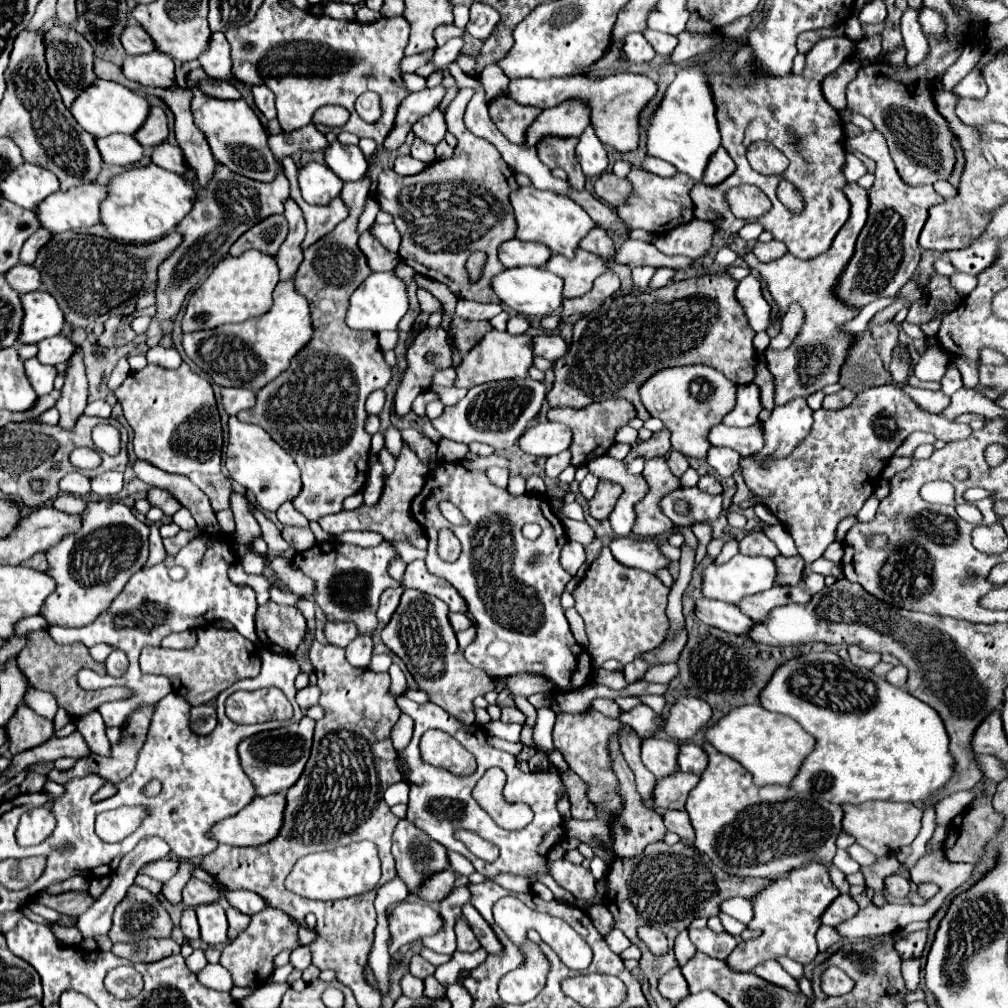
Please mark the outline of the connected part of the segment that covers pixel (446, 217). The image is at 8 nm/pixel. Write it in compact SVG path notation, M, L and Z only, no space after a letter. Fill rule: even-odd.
M472 88L460 90L456 102L452 102L446 112L448 132L452 132L458 140L454 156L448 160L436 160L424 172L408 178L394 170L380 172L376 200L382 210L394 216L394 224L402 234L398 254L408 266L422 276L446 284L458 298L498 302L498 296L492 290L492 278L504 270L498 260L498 246L516 236L516 218L510 194L518 190L518 184L514 170L502 160L496 146L466 130L462 116L472 96ZM474 250L488 254L488 262L478 282L470 282L466 272L466 260Z

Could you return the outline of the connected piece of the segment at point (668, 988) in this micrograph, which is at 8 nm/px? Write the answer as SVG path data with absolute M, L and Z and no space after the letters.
M674 968L660 978L658 992L664 998L668 998L672 1004L678 1004L682 998L688 996L688 984L686 984L686 978L682 976L680 968Z

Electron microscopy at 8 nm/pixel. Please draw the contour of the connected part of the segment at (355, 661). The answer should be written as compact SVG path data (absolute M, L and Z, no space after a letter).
M358 634L348 646L346 646L346 660L354 666L354 668L366 668L370 664L370 656L372 656L372 636L368 634Z

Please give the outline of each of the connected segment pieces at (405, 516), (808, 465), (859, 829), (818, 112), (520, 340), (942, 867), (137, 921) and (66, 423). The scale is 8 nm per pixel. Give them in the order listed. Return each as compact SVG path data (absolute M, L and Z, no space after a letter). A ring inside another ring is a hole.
M404 444L402 454L396 460L394 472L386 478L384 494L382 494L378 506L372 506L372 508L370 506L360 506L358 510L342 510L342 512L320 518L318 524L322 526L322 530L326 530L326 532L330 532L334 536L340 536L346 530L374 530L374 532L380 532L384 536L384 540L402 540L402 542L410 542L418 550L426 550L428 538L426 538L424 530L420 528L420 524L414 520L412 510L410 510L410 502L414 500L414 496L424 486L426 474L428 474L428 470L424 468L424 464Z
M886 384L860 392L846 408L816 410L812 432L786 458L758 464L756 454L744 456L740 460L742 478L780 520L794 538L798 554L810 564L836 540L838 522L854 516L872 496L888 460L914 430L928 430L944 442L964 440L972 434L970 424L942 420L942 416L922 410L900 386Z
M868 800L862 804L842 804L844 820L842 830L850 834L856 844L872 852L874 856L894 854L904 846L910 846L922 828L922 810L908 802L888 802L888 800Z
M832 36L832 38L824 38L824 40L820 40L820 42L818 42L818 44L816 44L816 46L814 46L814 48L812 48L812 50L810 50L810 52L808 52L808 54L806 54L806 68L804 68L804 72L802 72L802 74L798 74L798 76L796 76L796 74L790 74L790 76L786 76L786 78L780 78L780 80L772 80L772 78L766 78L766 76L760 76L760 78L756 78L756 84L752 84L752 88L740 88L740 80L742 80L742 74L744 74L744 68L748 68L748 56L750 56L750 54L752 54L752 48L750 48L750 46L748 46L748 48L742 48L742 50L740 50L740 52L738 52L738 54L736 54L736 56L734 56L734 60L732 60L732 68L734 68L734 72L736 72L736 78L732 78L732 80L730 80L730 84L728 84L728 86L724 86L724 82L722 82L722 80L720 80L720 76L712 76L712 88L714 88L714 96L716 96L716 106L718 106L718 124L720 124L720 134L722 134L722 146L724 146L724 148L726 148L726 152L728 152L728 154L730 154L730 158L732 158L732 160L734 160L734 162L736 162L736 172L734 172L734 174L732 174L732 176L730 176L730 178L728 178L728 180L724 180L724 184L718 184L718 186L716 186L716 188L708 188L708 186L704 186L704 184L696 184L696 186L694 186L694 188L692 188L692 192L690 192L690 196L692 196L692 202L694 202L694 216L698 216L698 218L704 218L704 216L706 216L706 218L708 218L708 216L710 216L710 214L712 214L712 212L724 212L724 228L720 228L720 232L722 232L722 234L726 234L726 236L732 236L732 234L736 234L736 232L738 232L738 230L740 230L740 228L742 228L742 226L744 226L744 224L746 224L746 220L738 220L738 218L734 218L734 216L732 216L732 214L730 213L730 206L728 206L728 202L726 202L726 192L728 192L728 190L730 190L730 188L734 188L734 186L740 186L740 184L754 184L754 186L758 186L758 188L760 188L760 190L762 190L762 192L764 192L764 194L766 194L766 196L768 196L768 198L770 198L770 200L772 200L772 210L770 210L770 212L768 212L768 214L764 214L764 216L762 216L762 218L758 218L758 220L756 220L756 222L758 222L758 224L762 224L762 226L764 226L764 230L768 230L768 232L772 232L772 236L774 236L774 238L776 238L776 240L780 240L780 242L784 242L784 244L786 244L786 248L788 248L788 252L790 252L790 254L794 254L794 256L796 256L796 258L802 258L802 260L808 260L808 258L812 258L812 256L818 256L818 254L824 254L824 252L826 252L826 250L828 250L828 248L830 248L830 244L832 244L832 240L834 240L834 236L836 236L836 234L838 234L838 230L840 230L840 228L842 228L842 226L844 226L844 222L846 222L846 220L848 220L848 216L850 216L850 202L848 202L848 198L846 198L846 194L844 194L844 190L842 190L842 188L844 188L844 186L846 186L846 178L844 178L844 172L842 172L842 168L844 168L844 132L842 132L842 126L844 126L844 122L842 122L842 118L840 118L840 114L838 114L838 112L836 112L836 110L834 110L834 108L832 108L832 106L830 106L830 104L828 104L828 102L826 102L826 98L824 98L824 94L822 94L822 80L824 80L824 78L826 78L826 76L828 76L828 74L832 74L832 72L834 72L834 70L836 70L836 68L838 68L838 66L840 66L840 64L842 64L842 62L844 62L844 58L846 58L846 56L850 56L850 52L852 52L852 50L854 50L854 44L852 44L852 42L850 42L850 40L848 40L848 38L846 38L846 36ZM756 128L758 128L758 130L760 130L760 140L764 140L764 142L770 142L770 144L772 144L772 146L776 146L776 148L778 148L778 150L780 150L780 152L782 152L782 154L784 154L784 156L786 156L786 158L788 158L788 160L790 160L790 166L788 166L788 170L786 170L786 174L784 174L784 176L782 176L782 178L786 178L786 180L788 180L788 182L792 182L792 184L794 184L794 186L796 186L796 188L798 188L798 192L800 192L800 194L802 194L802 198L804 198L804 210L802 210L802 212L790 212L790 210L788 210L788 208L786 208L786 206L784 206L784 204L782 204L782 202L780 202L780 200L778 200L778 196L776 196L776 186L778 186L778 182L780 182L780 176L762 176L762 174L758 174L758 172L754 172L754 170L752 170L752 168L750 168L750 164L748 164L748 160L746 160L746 148L748 148L748 146L750 146L750 144L752 144L752 142L754 142L754 140L752 140L752 134L754 134L754 132L756 132ZM788 128L792 128L792 130L794 130L794 138L792 138L792 136L790 136L790 134L788 134L788 132L786 132L786 130L788 130Z
M492 330L480 340L480 344L476 344L476 348L472 348L472 352L464 354L462 364L456 368L456 372L458 372L456 386L458 388L472 388L472 386L478 386L484 382L494 382L494 380L526 378L528 368L532 366L532 358L534 358L532 336L528 336L528 334L512 336L508 332Z
M934 852L934 854L924 854L910 872L914 884L934 882L940 886L940 892L930 900L930 906L938 910L946 902L946 898L970 878L974 868L976 868L974 864L946 862L942 858L942 852Z
M132 884L120 904L114 908L112 928L108 938L112 942L140 942L146 938L168 938L172 934L172 918L150 890Z
M78 350L76 356L72 356L70 366L66 370L62 398L56 402L56 408L60 412L58 424L64 430L72 430L76 420L82 416L82 412L86 408L86 396L88 396L88 382L86 382L86 374L84 374L82 352Z

